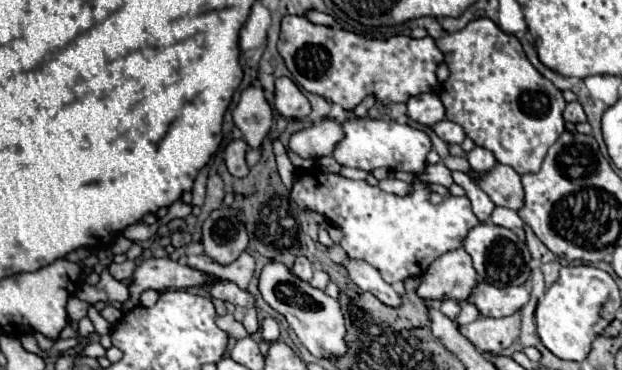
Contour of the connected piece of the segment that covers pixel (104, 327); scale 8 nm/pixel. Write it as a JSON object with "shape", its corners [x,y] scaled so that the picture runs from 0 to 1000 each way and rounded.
{"shape":[[[143,827],[143,849],[140,849],[146,865],[150,865],[150,876],[153,876],[153,892],[159,897],[159,903],[169,903],[169,897],[178,897],[178,876],[175,870],[169,870],[159,849],[156,849],[156,838],[150,832],[150,827]]]}

